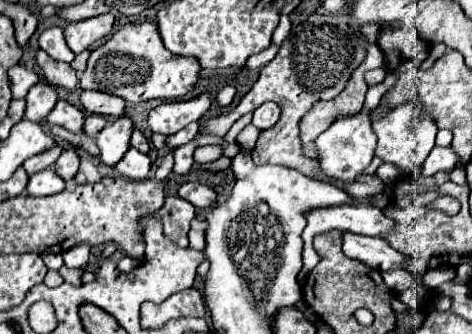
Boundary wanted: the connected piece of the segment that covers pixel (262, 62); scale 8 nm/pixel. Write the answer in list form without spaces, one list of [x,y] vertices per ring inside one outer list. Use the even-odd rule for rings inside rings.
[[[272,43],[266,50],[249,57],[245,67],[248,69],[263,67],[276,56],[278,51],[279,47]]]

